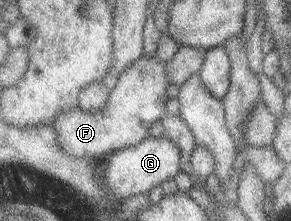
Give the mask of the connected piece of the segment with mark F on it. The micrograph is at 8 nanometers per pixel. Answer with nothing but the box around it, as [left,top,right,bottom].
[50,53,169,162]

